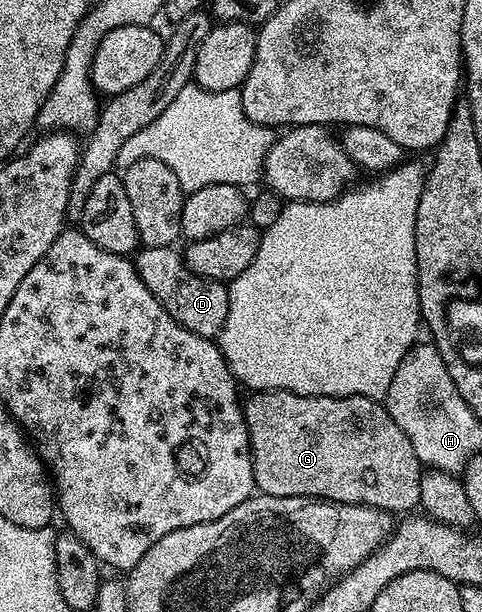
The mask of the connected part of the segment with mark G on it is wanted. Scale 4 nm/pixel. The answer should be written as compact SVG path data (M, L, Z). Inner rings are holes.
M257 390L251 391L247 396L250 397L247 400L245 397L242 414L246 419L248 438L250 439L254 487L261 495L313 496L316 500L329 500L331 504L363 504L391 514L410 514L419 507L420 478L424 468L418 461L408 435L404 434L400 426L389 416L385 403L363 396L301 396L295 392L260 392Z

